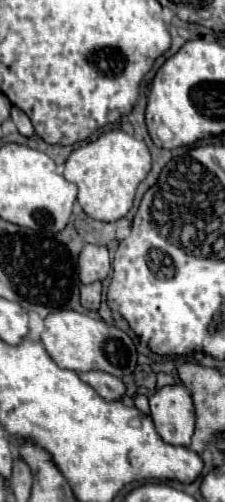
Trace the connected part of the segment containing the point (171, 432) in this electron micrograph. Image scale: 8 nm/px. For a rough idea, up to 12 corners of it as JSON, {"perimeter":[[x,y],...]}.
{"perimeter":[[183,385],[149,397],[165,443],[189,445],[195,409]]}

